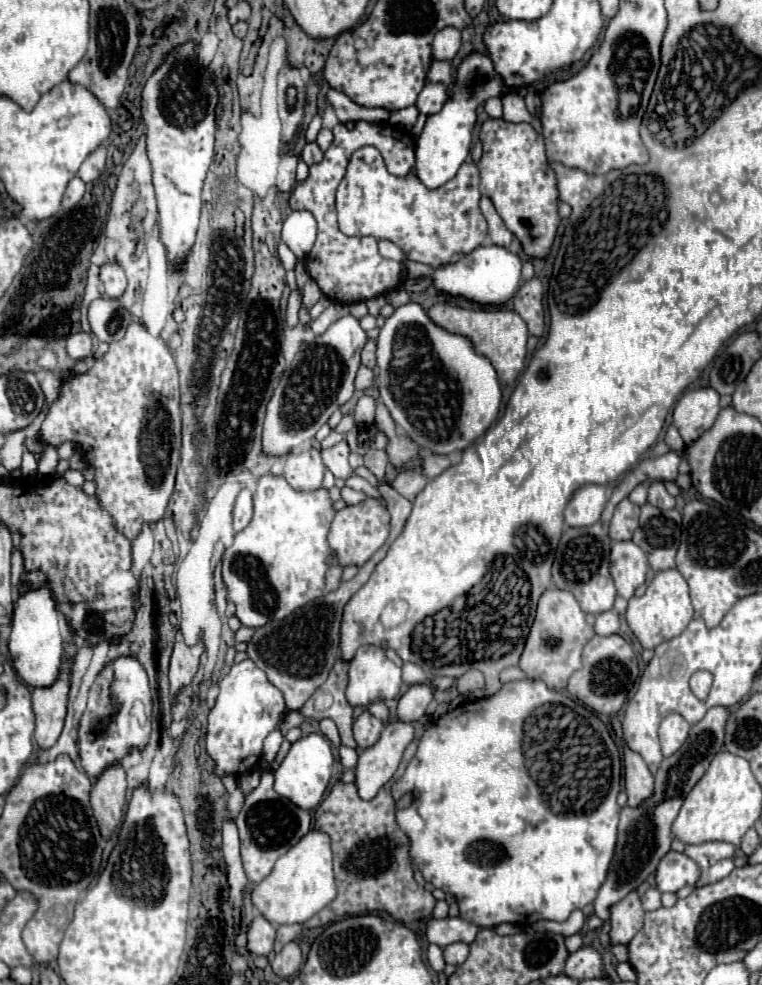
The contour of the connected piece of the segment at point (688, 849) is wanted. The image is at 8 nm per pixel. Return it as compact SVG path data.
M703 842L703 844L689 844L685 846L685 854L693 858L701 870L707 870L715 862L723 858L733 858L735 846L727 842Z

